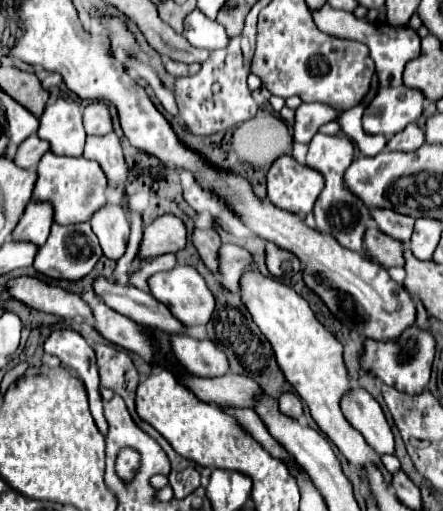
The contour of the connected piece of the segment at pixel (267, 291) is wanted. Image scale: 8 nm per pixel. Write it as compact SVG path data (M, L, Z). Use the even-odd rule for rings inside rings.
M251 263L245 267L243 277L239 281L239 293L241 303L251 313L255 325L265 333L267 341L271 343L279 369L283 371L285 379L295 387L297 395L307 403L311 417L319 425L319 429L339 447L339 451L361 471L365 463L377 461L387 481L391 481L391 473L385 471L381 465L379 455L369 449L365 439L359 431L355 431L347 419L341 413L339 399L345 391L349 391L349 375L343 363L343 347L335 339L333 333L329 333L315 317L307 301L295 293L293 287L277 281L275 277L265 277L259 273L257 265Z

